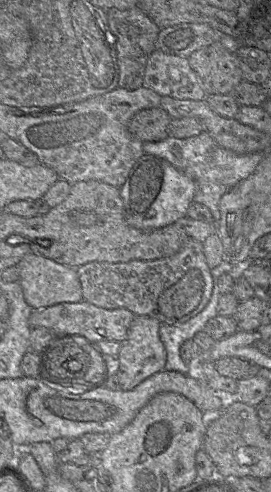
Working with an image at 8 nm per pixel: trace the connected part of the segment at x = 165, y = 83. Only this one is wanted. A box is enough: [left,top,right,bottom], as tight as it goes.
[143,50,206,100]

